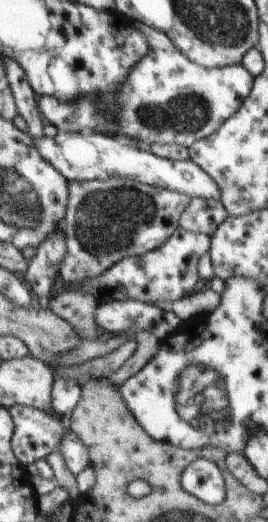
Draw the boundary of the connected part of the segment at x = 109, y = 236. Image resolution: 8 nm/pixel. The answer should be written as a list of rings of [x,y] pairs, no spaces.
[[[123,177],[69,181],[69,184],[70,201],[64,230],[68,253],[62,262],[60,274],[65,284],[69,285],[84,284],[87,279],[101,276],[124,258],[144,255],[163,246],[180,227],[181,217],[193,200],[193,196],[185,193]]]

